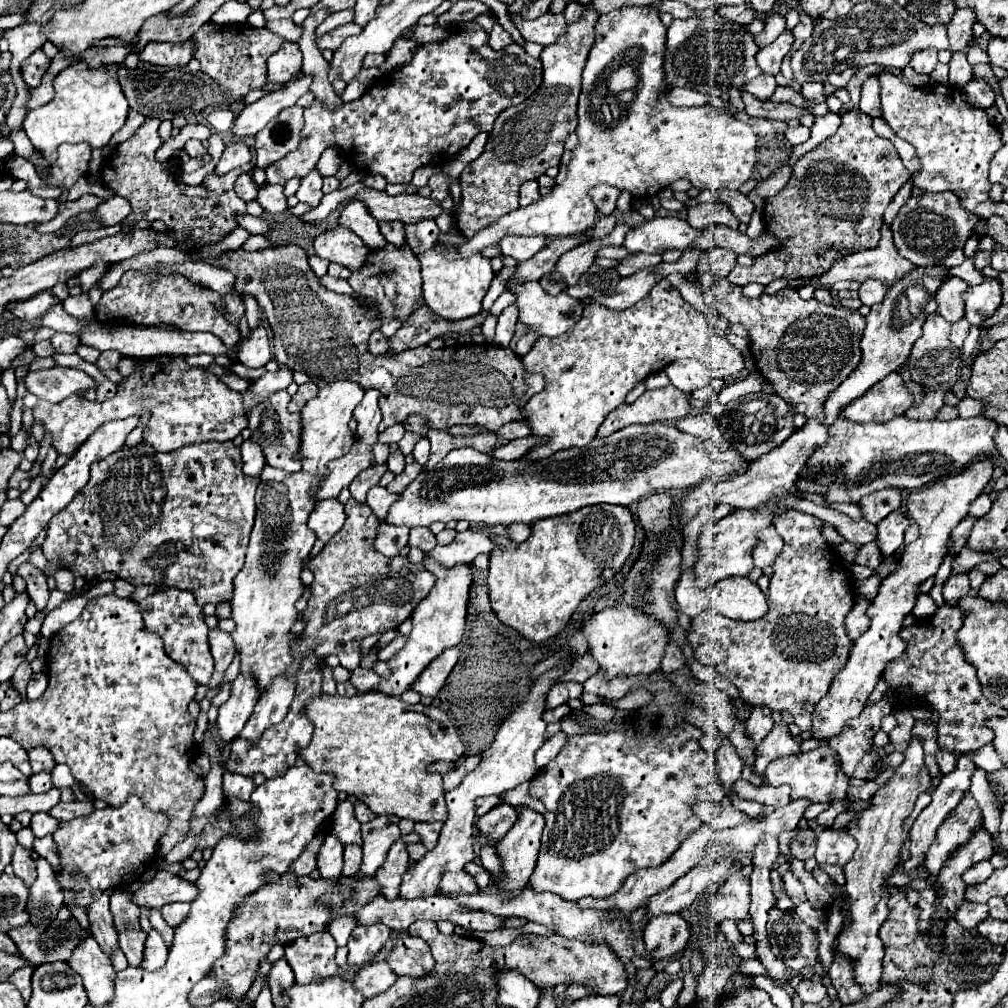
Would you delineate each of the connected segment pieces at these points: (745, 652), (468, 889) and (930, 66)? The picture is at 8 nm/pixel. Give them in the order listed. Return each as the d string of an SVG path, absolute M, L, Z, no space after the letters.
M789 510L779 516L773 526L777 534L785 540L785 546L773 564L773 576L769 586L769 612L757 622L737 622L705 610L693 618L687 638L695 648L695 658L699 658L699 662L705 666L715 668L719 676L735 684L739 696L747 704L767 706L773 712L789 712L801 730L809 730L809 720L815 704L827 694L831 680L849 658L851 642L845 636L843 620L853 608L855 588L847 568L841 560L837 560L835 550L823 536L823 520L805 512Z
M461 870L461 872L455 872L455 874L453 874L453 872L447 872L447 874L441 878L439 888L441 888L443 892L449 892L449 894L459 894L459 892L471 894L471 892L479 890L477 884L475 884L475 880L473 880L473 876L465 874L463 870Z
M927 48L927 50L917 52L917 56L911 58L909 66L913 66L915 72L919 72L919 74L931 74L937 66L937 50Z

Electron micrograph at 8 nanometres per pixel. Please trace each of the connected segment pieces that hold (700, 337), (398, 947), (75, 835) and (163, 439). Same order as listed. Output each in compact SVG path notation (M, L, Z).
M663 278L657 288L649 292L641 302L637 302L633 308L625 310L609 310L597 302L587 304L583 310L581 320L571 332L565 332L563 336L557 338L547 338L541 336L535 328L527 328L525 336L535 334L535 342L531 350L521 356L525 368L529 372L537 372L545 378L545 388L537 392L535 396L529 398L525 404L527 412L527 424L535 436L545 436L549 442L545 446L533 448L525 458L527 460L541 460L551 456L557 450L573 448L573 446L587 446L595 436L601 426L601 422L607 418L609 412L613 412L617 406L623 404L625 396L647 376L663 370L671 362L679 358L693 358L705 364L711 370L713 378L725 378L733 380L737 374L745 368L743 354L727 342L727 338L713 336L713 328L709 326L707 318L701 312L695 312L683 298L681 294L669 284L667 278Z
M403 934L387 954L387 964L397 976L407 974L413 978L421 978L423 974L431 972L435 960L425 940L411 934Z
M131 794L127 802L117 808L95 808L89 816L59 820L59 828L53 832L53 840L57 844L59 868L63 872L55 872L55 880L63 890L73 892L69 904L83 906L87 910L89 904L93 904L95 890L117 888L117 878L121 878L121 882L141 878L151 866L157 864L157 844L167 826L169 816L165 816L165 812L145 808L141 798L135 794Z
M149 356L131 360L135 362L133 374L121 374L117 394L107 402L91 402L77 394L67 396L61 404L39 400L33 408L33 420L51 436L51 446L59 454L71 456L101 424L127 416L141 418L143 412L151 414L143 430L143 442L157 452L173 452L181 446L205 440L233 440L247 428L241 394L225 386L221 378L207 368L189 366L185 356Z

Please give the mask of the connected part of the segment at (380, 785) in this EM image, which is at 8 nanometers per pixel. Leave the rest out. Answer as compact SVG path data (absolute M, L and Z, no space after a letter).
M367 692L351 698L321 694L307 704L307 716L313 722L315 732L311 744L299 750L299 756L315 772L333 772L333 786L337 792L345 792L367 802L375 814L393 814L415 822L445 822L449 818L443 798L443 776L427 772L427 766L435 762L459 762L465 756L465 744L449 716L439 706L425 706L421 702L405 704L401 698L393 698L383 692Z

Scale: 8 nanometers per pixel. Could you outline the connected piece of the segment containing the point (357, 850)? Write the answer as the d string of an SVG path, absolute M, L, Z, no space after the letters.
M349 844L345 846L345 866L343 866L343 876L355 876L361 866L361 846L359 844Z

